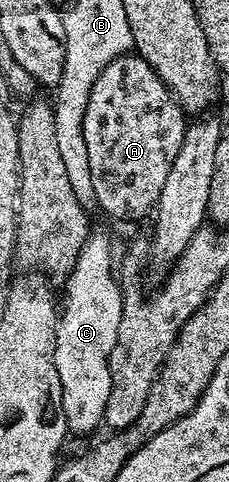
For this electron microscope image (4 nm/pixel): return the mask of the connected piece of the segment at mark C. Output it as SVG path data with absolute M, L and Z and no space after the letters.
M90 234L68 283L65 308L60 308L57 320L53 360L61 382L65 420L70 432L76 433L102 426L107 397L111 395L109 358L111 349L115 349L115 337L119 337L119 321L123 317L121 285L115 274L114 260L113 263L109 260L109 243L103 236Z

